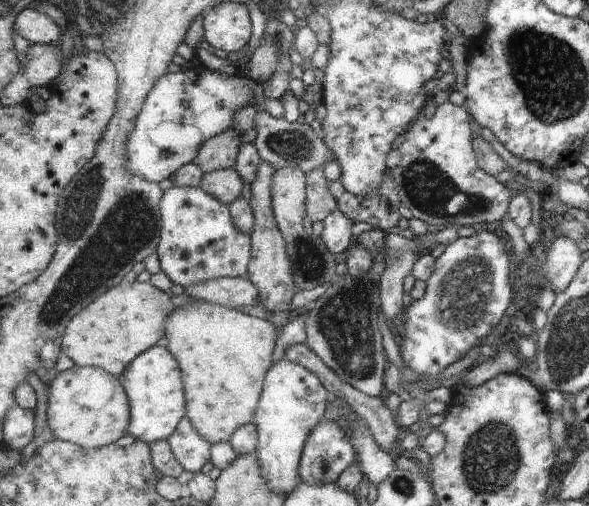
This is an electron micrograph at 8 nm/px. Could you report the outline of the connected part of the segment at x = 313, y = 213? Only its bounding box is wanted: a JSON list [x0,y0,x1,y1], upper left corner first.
[305,168,337,221]

